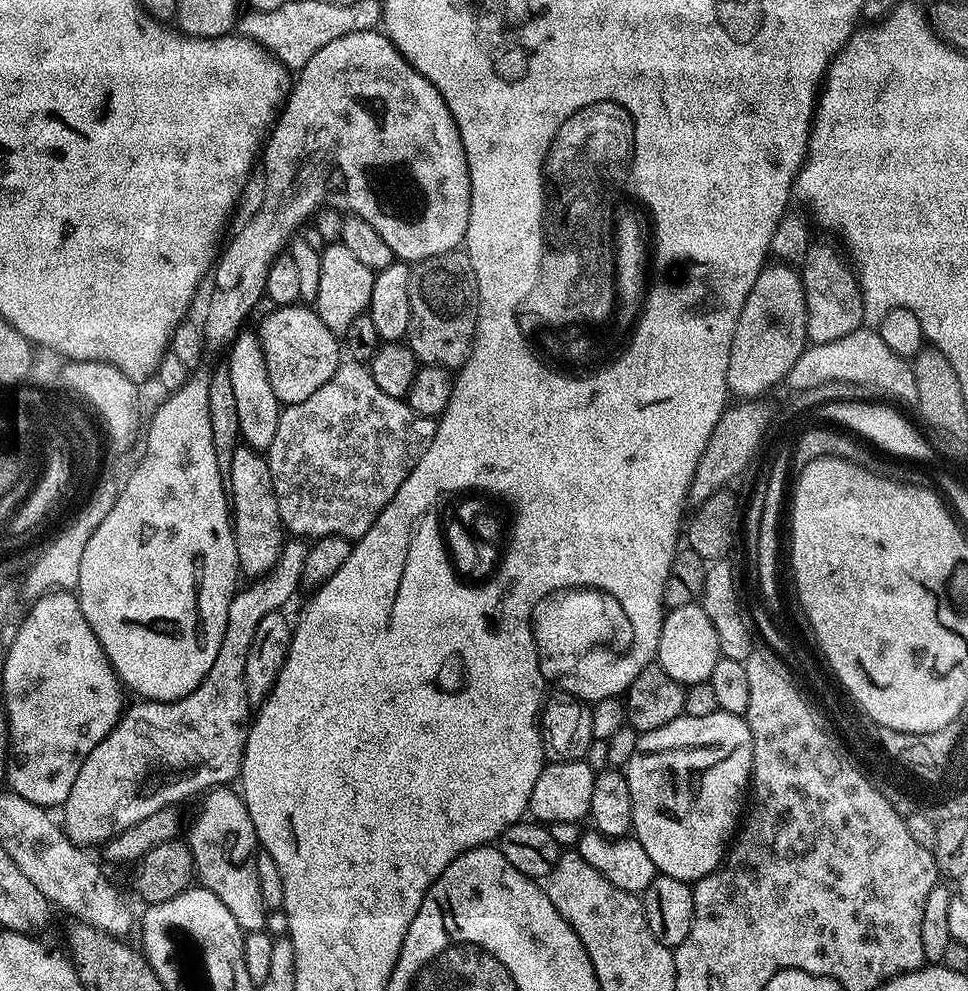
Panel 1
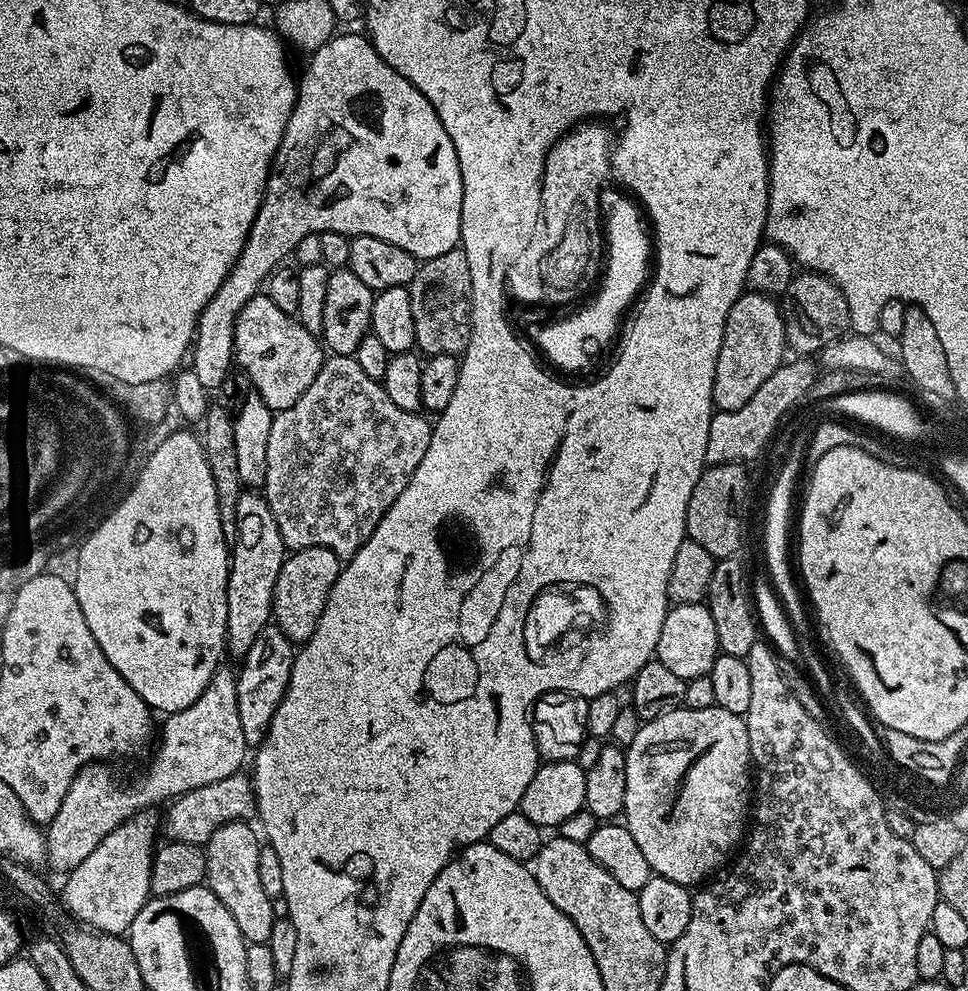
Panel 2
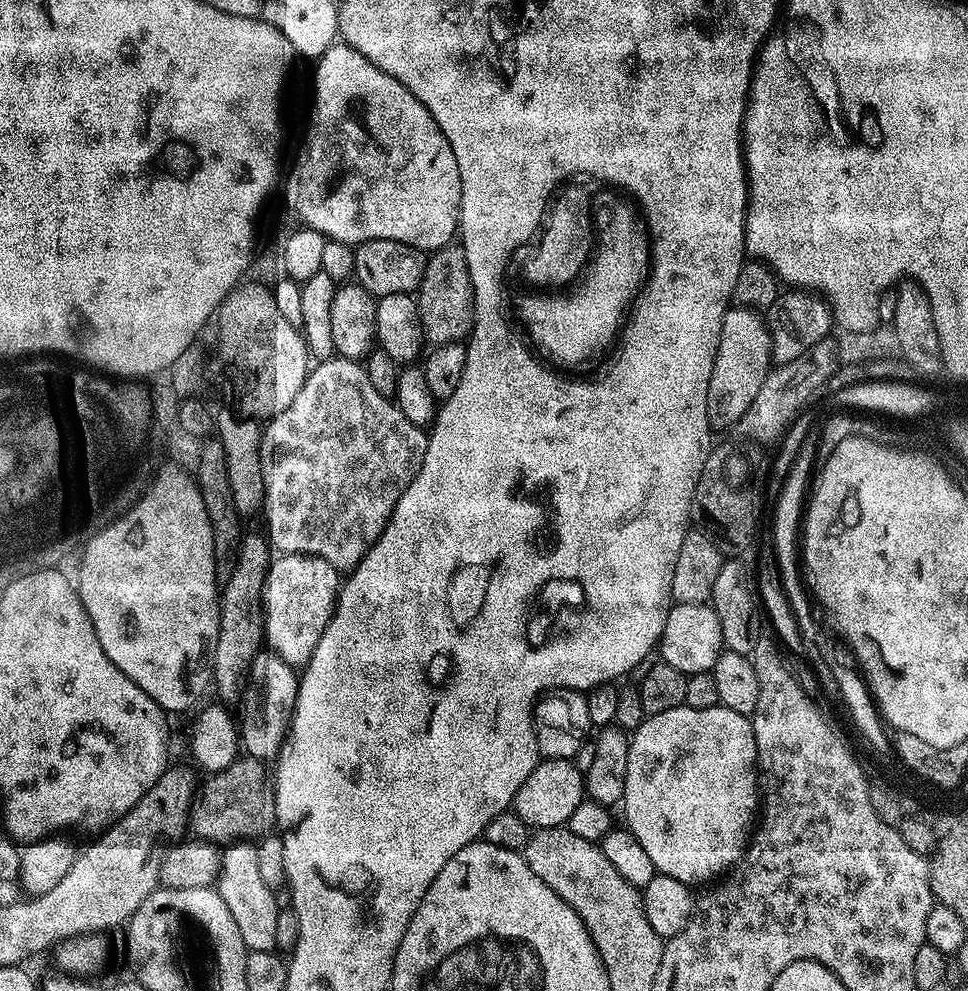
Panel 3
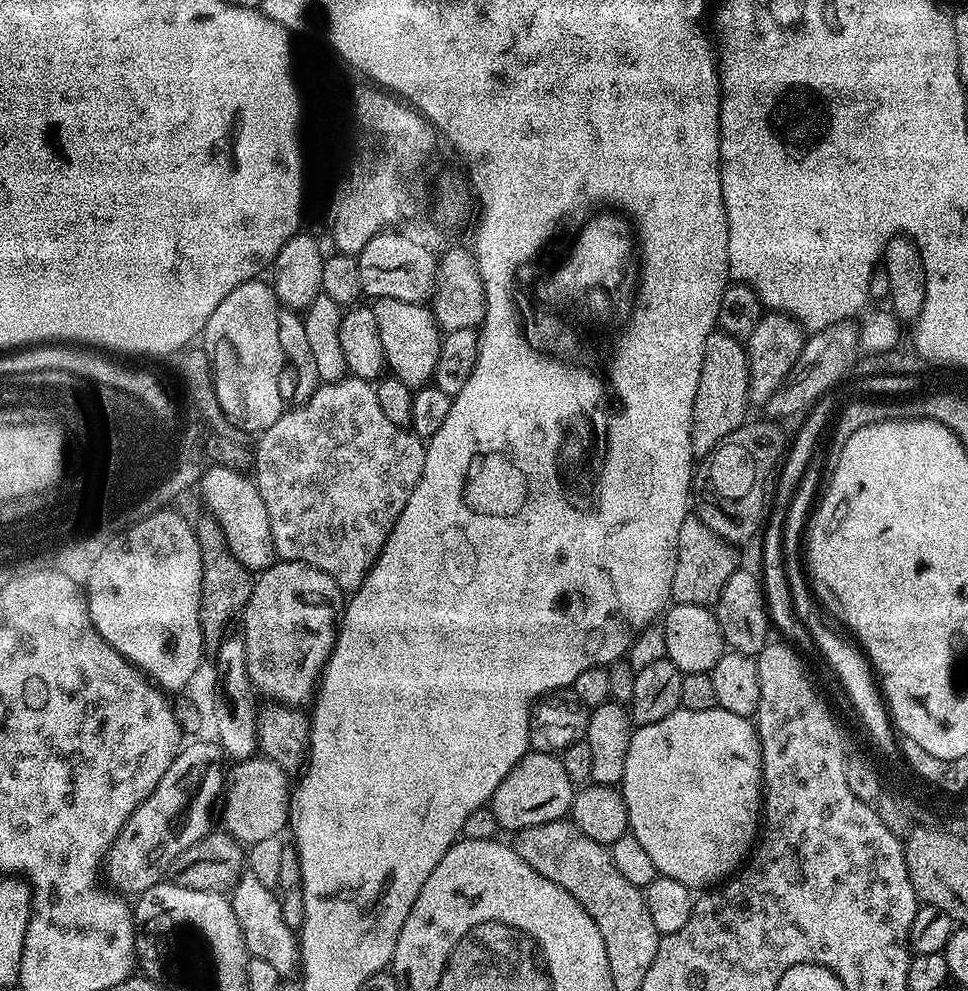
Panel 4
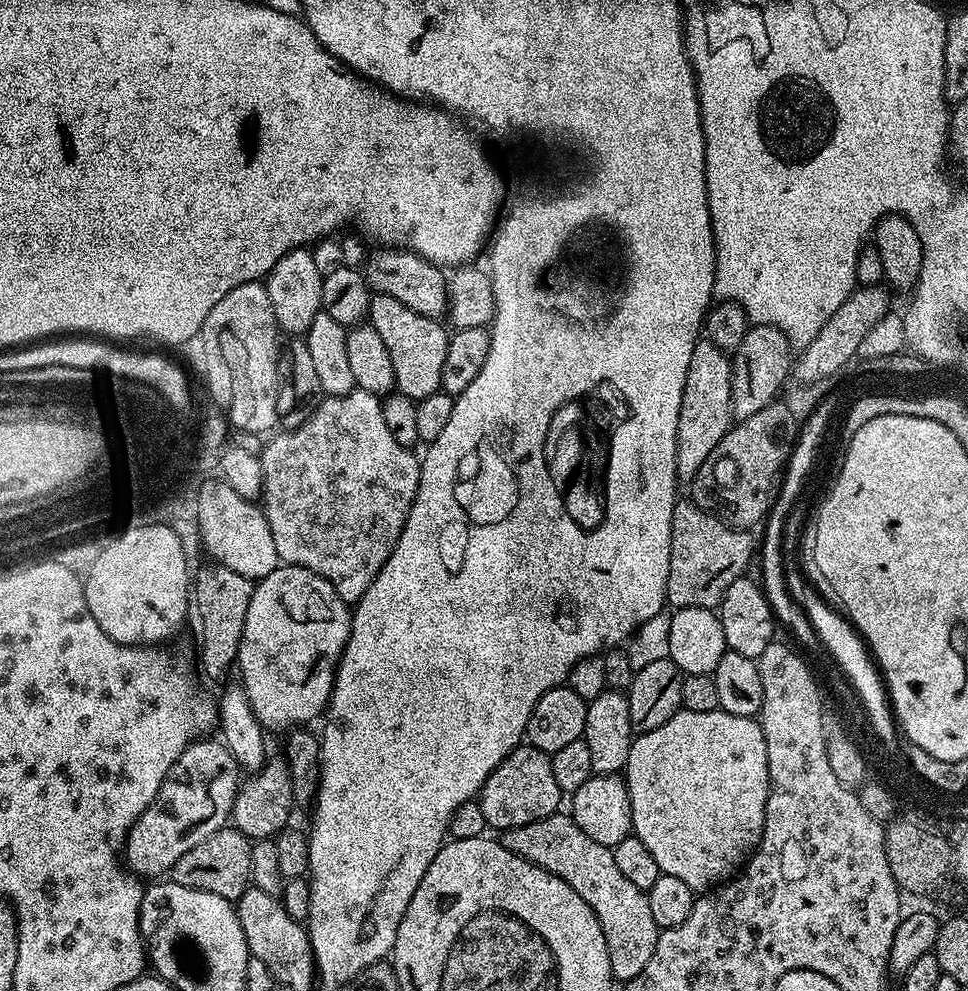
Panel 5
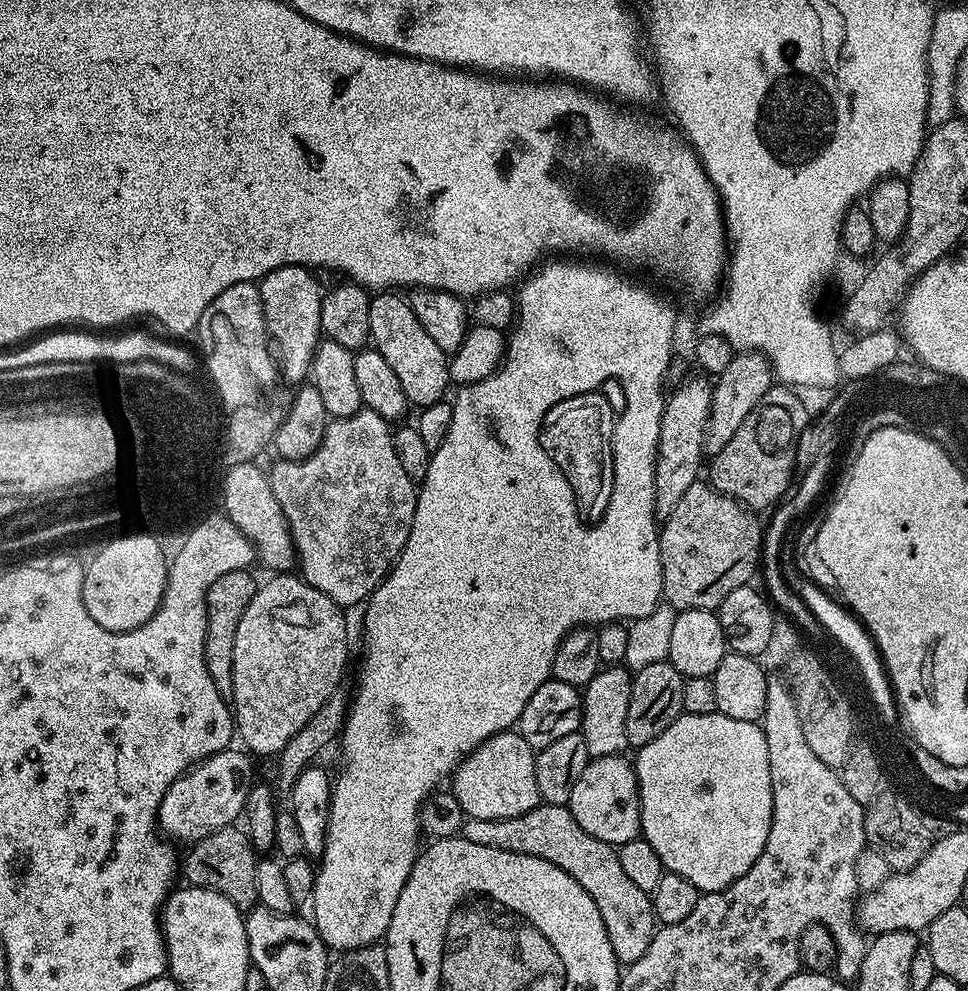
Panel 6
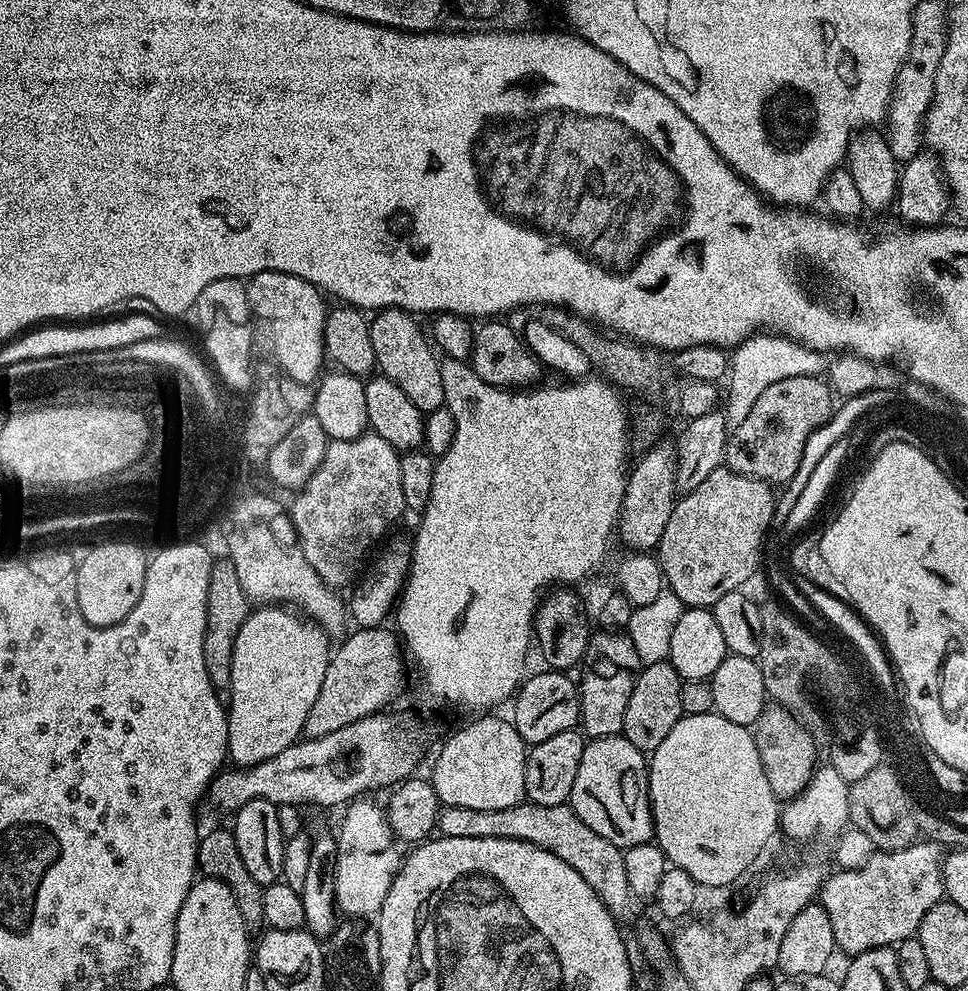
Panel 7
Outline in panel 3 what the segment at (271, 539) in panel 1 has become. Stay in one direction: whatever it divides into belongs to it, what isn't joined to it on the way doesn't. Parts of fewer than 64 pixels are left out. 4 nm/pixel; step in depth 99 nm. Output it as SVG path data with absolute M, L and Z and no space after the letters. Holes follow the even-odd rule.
M245 535L239 541L232 575L223 583L220 593L220 629L212 655L212 684L223 703L235 705L244 694L244 683L254 658L265 643L264 638L264 583L268 577L270 545L263 535Z

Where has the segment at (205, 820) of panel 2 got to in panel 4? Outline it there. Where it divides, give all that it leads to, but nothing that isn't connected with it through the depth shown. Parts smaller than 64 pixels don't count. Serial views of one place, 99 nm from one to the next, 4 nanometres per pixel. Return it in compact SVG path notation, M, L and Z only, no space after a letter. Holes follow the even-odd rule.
M259 754L250 760L235 761L227 769L226 783L222 793L222 807L218 812L219 819L220 816L224 819L223 831L244 846L262 842L262 838L280 836L285 831L288 822L289 799L289 773L284 772L274 762L264 759Z

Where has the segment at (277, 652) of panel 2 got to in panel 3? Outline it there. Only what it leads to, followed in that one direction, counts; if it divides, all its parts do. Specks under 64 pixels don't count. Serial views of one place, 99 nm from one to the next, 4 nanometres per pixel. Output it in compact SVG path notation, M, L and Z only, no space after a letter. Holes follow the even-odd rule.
M262 650L256 655L248 671L248 680L244 683L244 694L238 701L238 709L240 708L240 718L238 714L238 744L243 751L244 748L248 751L245 753L251 759L272 762L279 756L284 746L284 739L288 737L292 726L292 715L296 709L299 689L300 681L295 667L282 662L271 650Z

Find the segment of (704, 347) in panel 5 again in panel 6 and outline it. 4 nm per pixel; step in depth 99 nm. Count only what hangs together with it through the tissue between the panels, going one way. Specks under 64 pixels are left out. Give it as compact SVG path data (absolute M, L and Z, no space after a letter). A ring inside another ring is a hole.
M689 375L679 381L680 386L667 397L662 416L662 426L658 434L656 451L656 515L663 518L678 506L682 494L697 483L702 465L706 460L704 436L708 433L708 419L712 409L713 381L707 375ZM689 379L689 380L688 380ZM708 379L708 380L707 380ZM704 460L704 461L703 461ZM700 463L701 468L700 468Z

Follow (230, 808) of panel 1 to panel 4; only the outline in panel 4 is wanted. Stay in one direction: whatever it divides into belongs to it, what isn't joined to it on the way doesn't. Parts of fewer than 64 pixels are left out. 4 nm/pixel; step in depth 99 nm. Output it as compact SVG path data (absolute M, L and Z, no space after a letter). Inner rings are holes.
M245 871L232 885L230 899L234 918L238 918L238 926L249 953L270 962L270 966L282 974L295 973L300 963L300 946L297 933L292 932L286 922L282 922L281 897L273 889L262 886L252 872Z

